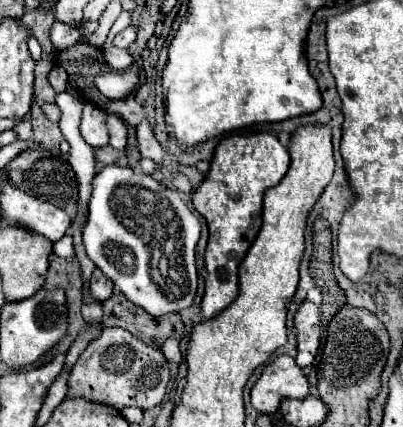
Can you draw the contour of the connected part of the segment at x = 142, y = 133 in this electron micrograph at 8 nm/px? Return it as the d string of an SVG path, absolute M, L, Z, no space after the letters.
M143 120L137 126L137 142L139 142L141 156L151 158L157 166L163 164L163 158L167 158L167 152L161 148L161 144L157 142L157 138L153 136L153 130L151 130L151 126L149 126L147 120Z

